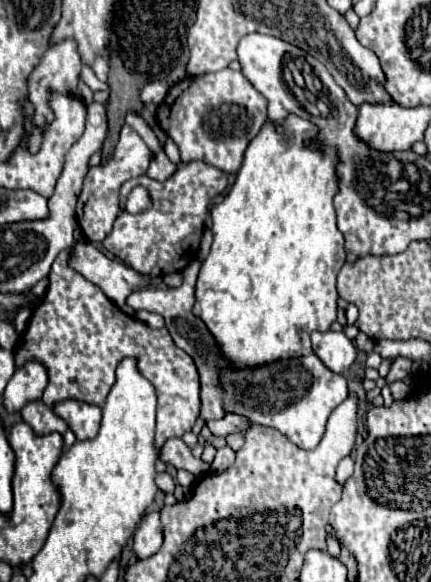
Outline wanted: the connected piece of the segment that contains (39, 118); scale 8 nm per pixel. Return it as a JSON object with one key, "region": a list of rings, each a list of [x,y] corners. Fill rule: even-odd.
{"region":[[[65,39],[65,41],[49,45],[41,63],[29,75],[29,99],[35,103],[35,125],[37,125],[35,133],[29,137],[31,151],[39,149],[39,135],[41,135],[39,129],[43,127],[43,123],[47,123],[47,119],[51,119],[51,111],[47,111],[47,91],[77,93],[79,71],[81,71],[81,55],[79,55],[79,49],[77,49],[77,41],[75,39]]]}

